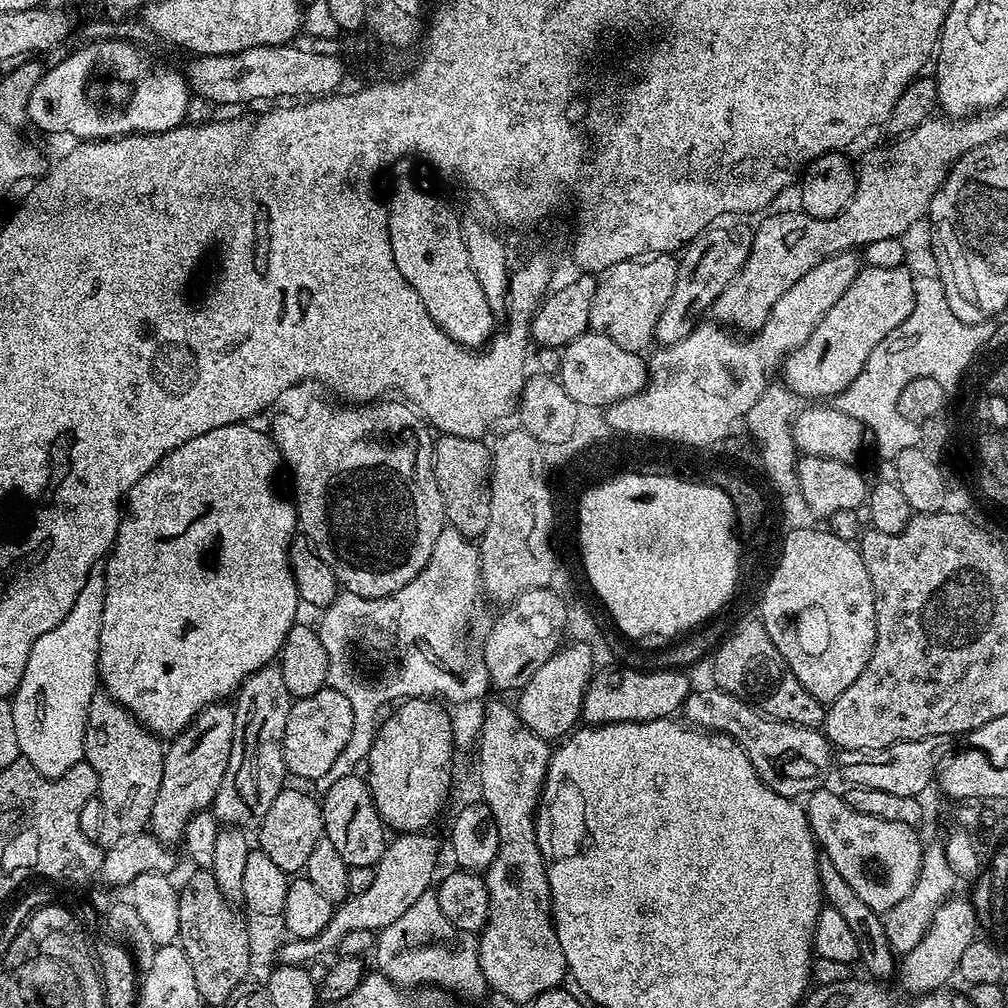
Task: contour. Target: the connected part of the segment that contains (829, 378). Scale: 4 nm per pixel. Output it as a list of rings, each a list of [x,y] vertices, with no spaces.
[[[908,266],[882,270],[861,267],[860,272],[850,282],[850,290],[830,306],[830,310],[818,322],[814,334],[806,338],[800,348],[789,354],[782,365],[783,387],[792,391],[793,397],[805,396],[808,402],[824,402],[835,398],[847,390],[850,382],[862,374],[874,346],[886,338],[914,310],[914,272]]]

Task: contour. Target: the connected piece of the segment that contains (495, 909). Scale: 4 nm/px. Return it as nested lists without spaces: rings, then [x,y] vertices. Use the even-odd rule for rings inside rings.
[[[491,700],[487,701],[489,704],[484,708],[484,721],[480,724],[480,784],[484,787],[483,799],[491,802],[492,813],[496,819],[498,834],[500,835],[500,849],[494,858],[494,862],[490,862],[488,871],[483,873],[484,885],[488,891],[488,922],[478,933],[477,956],[481,972],[485,976],[487,987],[492,992],[494,990],[498,995],[505,996],[506,999],[513,1000],[516,1004],[525,1003],[524,1005],[527,1005],[529,1002],[535,1000],[538,994],[542,994],[542,990],[561,987],[565,983],[568,970],[566,954],[562,954],[562,945],[558,943],[558,934],[552,924],[552,895],[550,894],[550,886],[548,885],[548,875],[544,869],[544,855],[540,853],[538,838],[536,837],[536,805],[540,803],[540,792],[544,788],[546,770],[548,769],[553,749],[550,747],[549,741],[543,740],[538,734],[534,734],[520,721],[519,711],[513,705],[511,708],[510,705],[503,704],[500,700]]]

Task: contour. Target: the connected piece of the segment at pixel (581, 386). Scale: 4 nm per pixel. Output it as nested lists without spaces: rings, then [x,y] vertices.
[[[591,330],[584,332],[562,349],[560,357],[562,366],[558,373],[559,382],[570,398],[585,409],[600,410],[622,398],[637,396],[648,383],[645,357],[638,352],[622,350],[622,346],[610,342],[606,334]]]

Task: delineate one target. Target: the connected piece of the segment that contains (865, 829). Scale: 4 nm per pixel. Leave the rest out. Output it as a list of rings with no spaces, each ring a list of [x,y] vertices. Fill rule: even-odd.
[[[821,786],[816,791],[808,793],[806,811],[808,825],[812,828],[812,834],[823,855],[832,863],[834,870],[838,870],[838,874],[842,874],[842,878],[850,882],[854,894],[858,894],[858,898],[862,898],[866,906],[870,906],[875,912],[885,914],[897,906],[898,902],[908,898],[914,890],[914,884],[918,882],[919,868],[923,866],[925,845],[920,842],[921,833],[917,829],[902,822],[886,822],[882,818],[870,818],[870,814],[858,814],[858,810],[850,810],[839,791],[831,792],[828,786]]]

